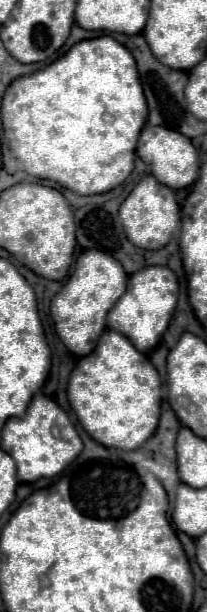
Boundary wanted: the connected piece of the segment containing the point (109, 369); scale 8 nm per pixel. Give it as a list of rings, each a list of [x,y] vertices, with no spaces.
[[[105,330],[97,348],[79,360],[71,372],[67,396],[85,432],[105,448],[135,450],[159,424],[161,378],[149,358],[115,330]]]

